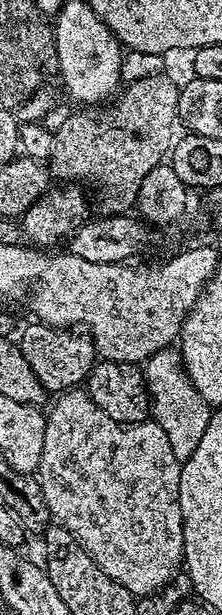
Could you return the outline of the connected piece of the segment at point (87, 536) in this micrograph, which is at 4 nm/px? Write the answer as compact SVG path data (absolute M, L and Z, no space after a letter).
M73 389L65 391L59 396L60 399L52 407L52 412L47 412L44 421L44 440L42 441L42 461L38 472L38 482L44 500L48 506L48 514L59 526L66 528L77 541L90 553L90 557L118 585L122 585L134 597L142 595L153 595L161 587L168 586L172 581L173 575L181 570L182 560L184 558L184 530L182 529L182 509L178 501L178 485L180 484L180 469L182 460L174 457L174 449L170 449L170 437L160 428L155 421L145 421L142 423L116 423L98 405L94 405L92 398L88 396L87 390Z

